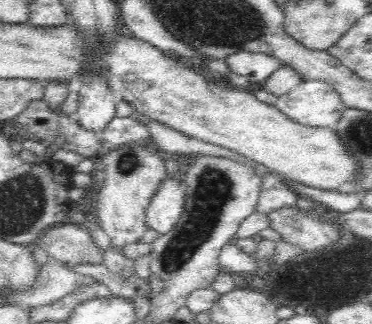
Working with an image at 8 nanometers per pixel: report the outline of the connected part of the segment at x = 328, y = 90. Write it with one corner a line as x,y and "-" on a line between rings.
319,80
299,82
287,94
277,96
271,105
293,122
332,130
345,109
332,85

